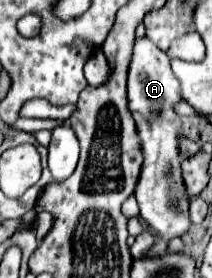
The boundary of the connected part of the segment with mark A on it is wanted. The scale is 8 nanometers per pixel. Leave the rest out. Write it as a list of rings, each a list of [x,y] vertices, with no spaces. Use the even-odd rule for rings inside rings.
[[[147,36],[135,38],[133,58],[127,72],[127,98],[129,112],[135,118],[137,134],[141,140],[143,166],[141,178],[135,188],[135,198],[141,208],[143,222],[155,230],[159,242],[155,242],[141,258],[163,258],[171,238],[181,238],[191,228],[189,216],[189,196],[181,172],[179,160],[179,136],[181,136],[181,118],[175,112],[175,104],[181,102],[179,80],[169,66],[169,56],[159,50]]]

